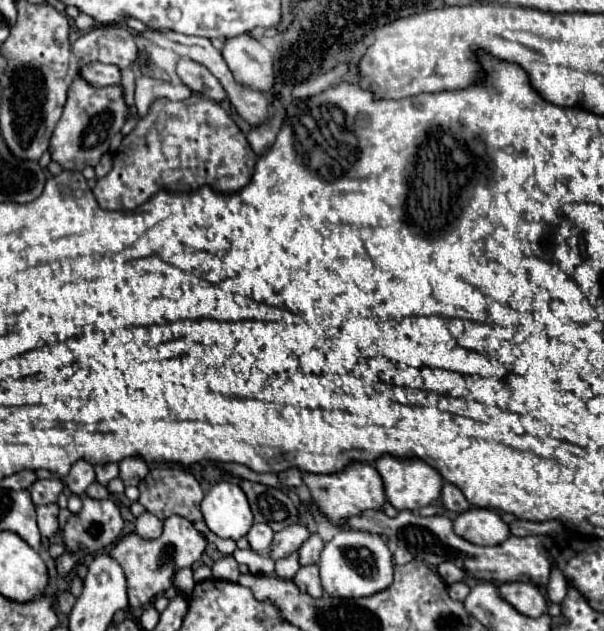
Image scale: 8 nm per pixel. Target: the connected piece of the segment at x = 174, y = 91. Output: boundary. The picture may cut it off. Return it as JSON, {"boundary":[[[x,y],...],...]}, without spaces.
{"boundary":[[[140,76],[136,78],[136,108],[138,116],[144,116],[148,112],[148,106],[156,98],[168,98],[168,100],[186,100],[192,96],[192,92],[184,84],[170,84],[162,80],[154,80],[150,76]]]}

